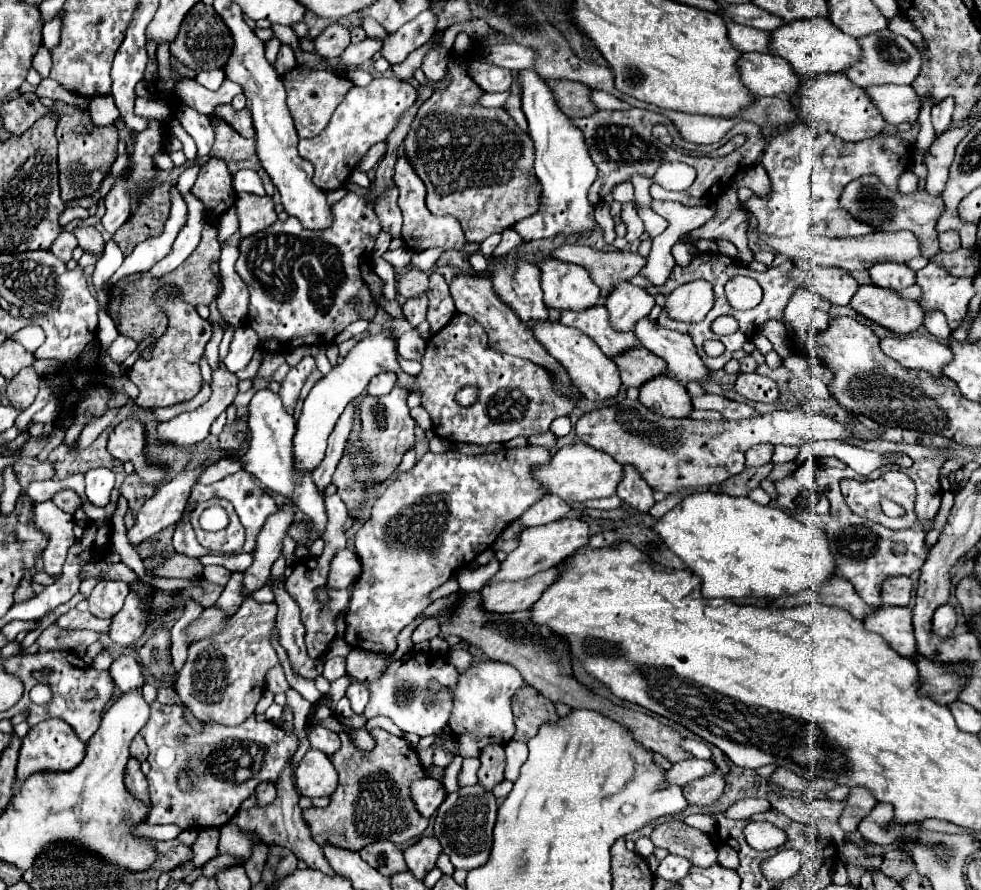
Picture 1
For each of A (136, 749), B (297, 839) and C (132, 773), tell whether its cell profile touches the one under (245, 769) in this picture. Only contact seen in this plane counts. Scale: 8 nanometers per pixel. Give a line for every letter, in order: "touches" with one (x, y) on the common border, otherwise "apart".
A: touches (145, 744)
B: touches (280, 772)
C: touches (147, 789)

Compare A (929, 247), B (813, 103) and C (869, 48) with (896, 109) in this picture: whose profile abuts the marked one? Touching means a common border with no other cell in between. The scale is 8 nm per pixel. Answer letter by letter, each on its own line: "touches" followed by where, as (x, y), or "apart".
A: apart
B: touches (876, 106)
C: touches (888, 84)

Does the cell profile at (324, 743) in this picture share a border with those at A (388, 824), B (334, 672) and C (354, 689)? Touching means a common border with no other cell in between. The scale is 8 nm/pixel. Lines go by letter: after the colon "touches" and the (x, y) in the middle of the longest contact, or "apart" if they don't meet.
A: touches (339, 747)
B: apart
C: apart

